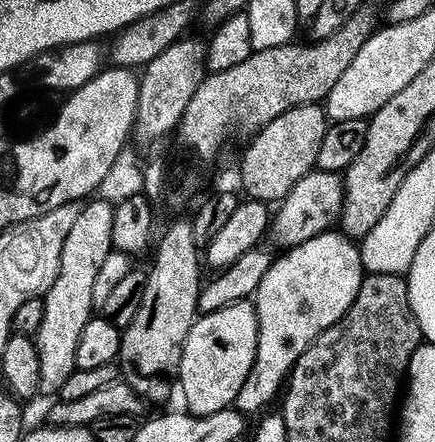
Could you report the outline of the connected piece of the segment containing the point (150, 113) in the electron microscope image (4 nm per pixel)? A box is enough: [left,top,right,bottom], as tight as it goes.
[134,37,207,143]

